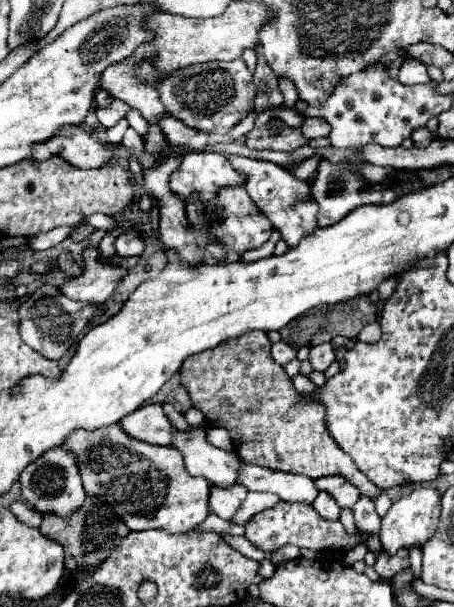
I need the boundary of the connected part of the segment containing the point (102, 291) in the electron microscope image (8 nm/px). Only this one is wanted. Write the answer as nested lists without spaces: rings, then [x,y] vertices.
[[[86,249],[84,259],[86,259],[86,265],[84,265],[82,277],[66,281],[64,285],[60,285],[60,289],[73,301],[102,303],[114,293],[116,283],[126,273],[126,269],[114,267],[114,265],[102,265],[98,261],[100,253],[96,249]]]

